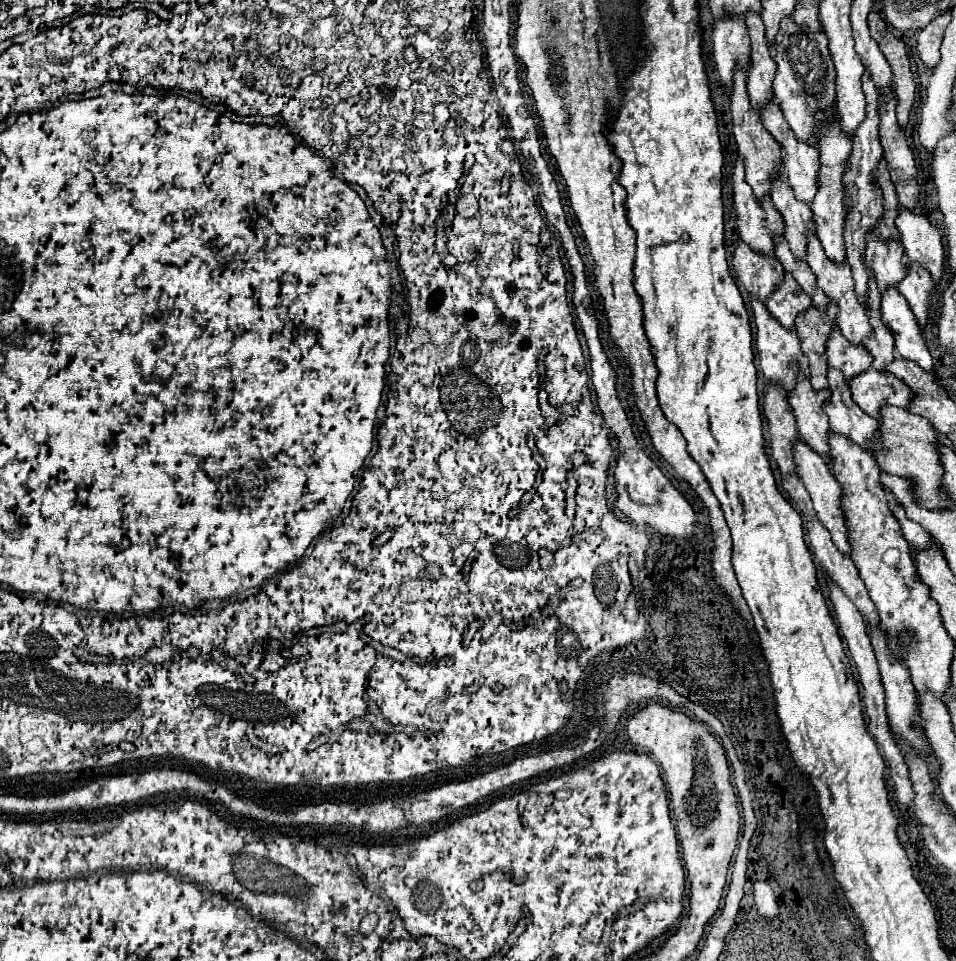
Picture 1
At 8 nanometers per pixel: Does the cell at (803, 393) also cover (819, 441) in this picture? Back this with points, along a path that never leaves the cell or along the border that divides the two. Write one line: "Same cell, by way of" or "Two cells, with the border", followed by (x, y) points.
Same cell, by way of (814, 435)

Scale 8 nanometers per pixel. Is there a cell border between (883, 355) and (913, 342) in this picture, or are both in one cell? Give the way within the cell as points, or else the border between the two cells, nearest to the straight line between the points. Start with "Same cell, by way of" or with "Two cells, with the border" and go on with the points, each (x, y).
Two cells, with the border (882, 294), (880, 307), (882, 321), (894, 336), (895, 352), (898, 357)

